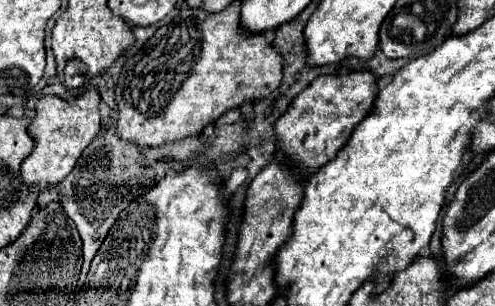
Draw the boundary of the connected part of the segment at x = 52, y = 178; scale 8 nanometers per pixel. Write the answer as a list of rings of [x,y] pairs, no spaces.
[[[88,88],[84,94],[70,100],[60,100],[56,96],[40,98],[36,116],[28,126],[28,134],[34,140],[34,150],[20,166],[20,178],[26,188],[38,186],[44,180],[48,186],[58,186],[64,180],[64,176],[72,172],[84,148],[92,142],[92,138],[100,130],[98,104],[100,104],[100,96],[96,88]]]

